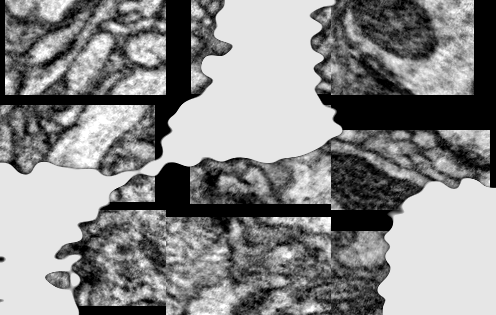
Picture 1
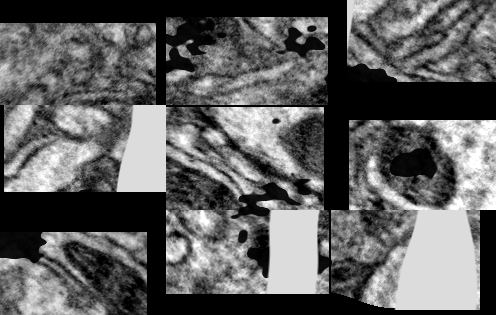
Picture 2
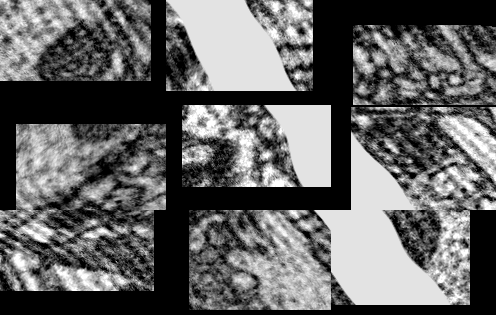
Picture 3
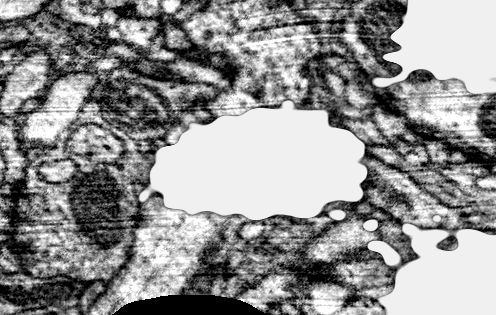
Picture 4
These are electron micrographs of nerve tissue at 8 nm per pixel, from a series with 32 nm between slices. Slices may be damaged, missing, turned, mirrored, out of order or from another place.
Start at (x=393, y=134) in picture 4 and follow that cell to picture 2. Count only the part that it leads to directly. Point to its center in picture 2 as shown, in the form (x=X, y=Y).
(x=214, y=137)

